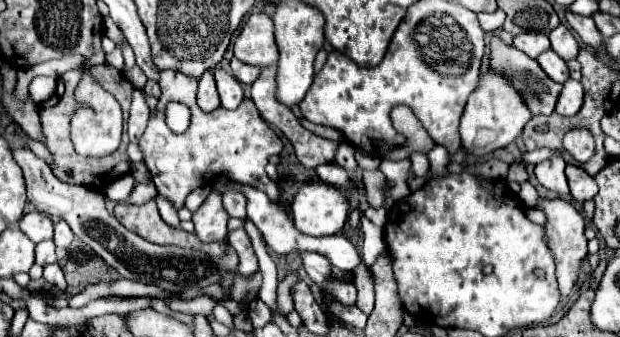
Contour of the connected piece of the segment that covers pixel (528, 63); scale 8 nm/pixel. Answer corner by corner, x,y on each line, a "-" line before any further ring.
493,37
491,41
491,69
513,79
513,85
521,91
521,97
525,99
525,103
529,103
529,109
533,111
533,115
549,115
555,111
555,103
557,103
557,95
561,93
561,85
553,83
539,67
539,63
531,57
527,57
523,51
517,51
511,45
505,45
501,39

